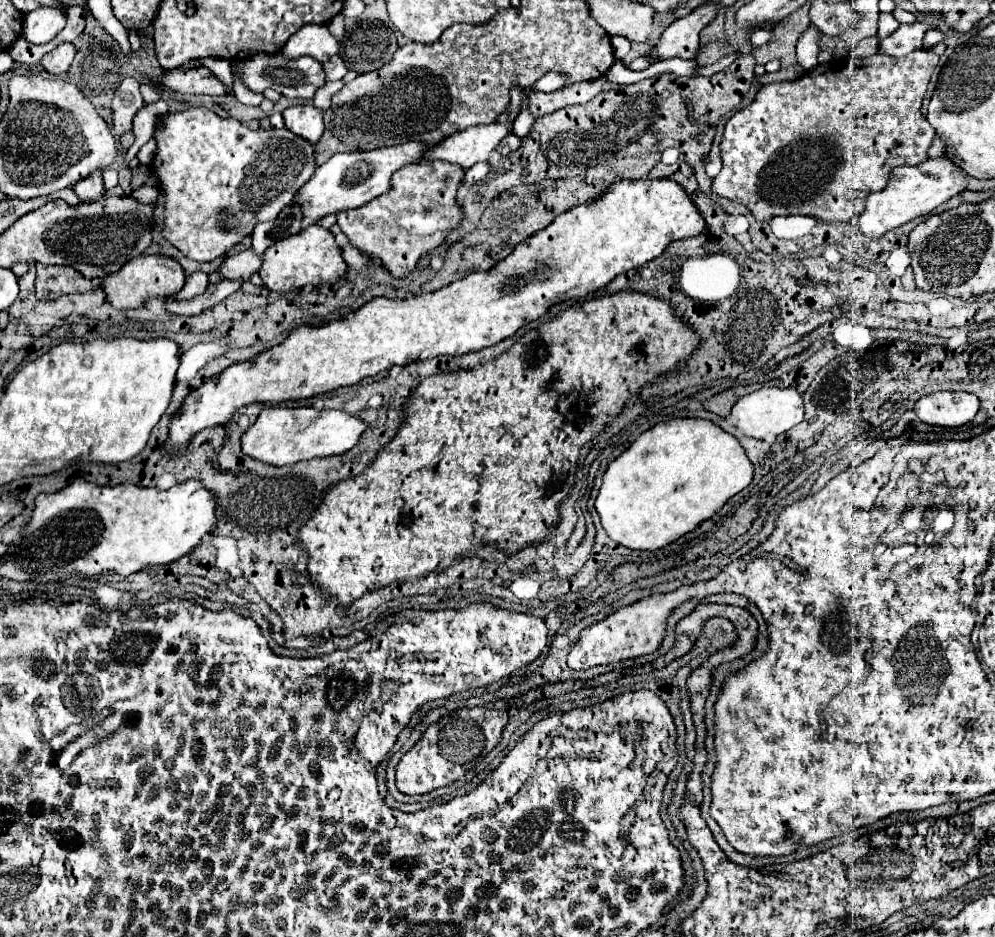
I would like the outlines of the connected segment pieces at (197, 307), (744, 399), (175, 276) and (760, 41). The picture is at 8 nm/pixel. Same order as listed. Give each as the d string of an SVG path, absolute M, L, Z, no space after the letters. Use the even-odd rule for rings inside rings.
M241 278L241 280L223 280L223 282L215 284L215 286L209 284L209 288L207 288L205 294L193 298L193 300L185 300L185 302L177 302L177 300L175 300L175 302L167 304L167 310L173 312L173 314L187 314L187 316L199 314L199 312L215 306L217 302L225 300L225 298L231 296L233 292L237 292L243 282L245 282L245 280Z
M769 386L769 388L761 388L757 392L741 396L735 402L729 420L733 426L743 430L751 438L775 440L779 434L783 434L789 428L793 428L795 424L799 424L803 420L803 416L805 416L803 396L795 388L773 388L773 386Z
M137 256L129 260L121 270L103 276L101 288L105 290L105 298L109 304L113 304L119 310L129 310L129 308L139 308L143 306L143 300L149 296L173 296L181 286L185 284L185 272L179 266L177 260L167 258L167 256Z
M763 28L757 30L757 32L753 30L753 32L749 34L749 44L751 44L753 48L759 48L759 46L763 46L769 38L771 38L771 32L769 32L769 30L763 30Z

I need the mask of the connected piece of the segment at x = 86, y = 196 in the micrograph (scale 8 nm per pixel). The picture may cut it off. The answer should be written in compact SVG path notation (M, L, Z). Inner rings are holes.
M93 172L89 174L85 180L77 182L73 186L75 194L83 200L83 202L93 202L93 200L99 200L101 196L105 196L105 184L103 184L103 178L101 178L101 172Z

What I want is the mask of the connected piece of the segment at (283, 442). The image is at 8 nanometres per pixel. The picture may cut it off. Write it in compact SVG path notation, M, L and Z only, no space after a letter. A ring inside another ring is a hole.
M267 406L261 410L257 422L243 434L243 452L255 460L261 460L271 466L295 464L301 460L335 456L349 452L363 436L367 424L343 410L317 410L313 406L303 408L283 408Z

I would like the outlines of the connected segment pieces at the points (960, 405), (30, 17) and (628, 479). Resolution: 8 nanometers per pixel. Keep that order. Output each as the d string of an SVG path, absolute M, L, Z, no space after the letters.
M931 392L917 400L913 410L925 424L959 428L975 418L979 398L969 392Z
M45 6L25 14L25 40L33 44L51 42L67 24L67 10L63 6Z
M671 418L643 432L603 474L603 484L595 500L605 532L621 546L633 550L657 550L683 534L695 530L753 478L753 464L735 436L703 418Z

